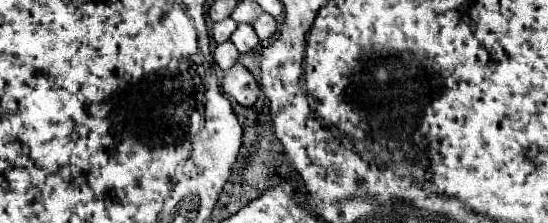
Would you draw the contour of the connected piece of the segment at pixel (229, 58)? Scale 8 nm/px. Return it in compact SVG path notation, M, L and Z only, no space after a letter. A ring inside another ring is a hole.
M227 41L227 43L219 43L219 45L217 45L217 49L215 49L213 57L215 57L217 65L225 71L225 69L229 69L229 67L237 61L239 51L235 49L235 45L233 45L231 41Z

